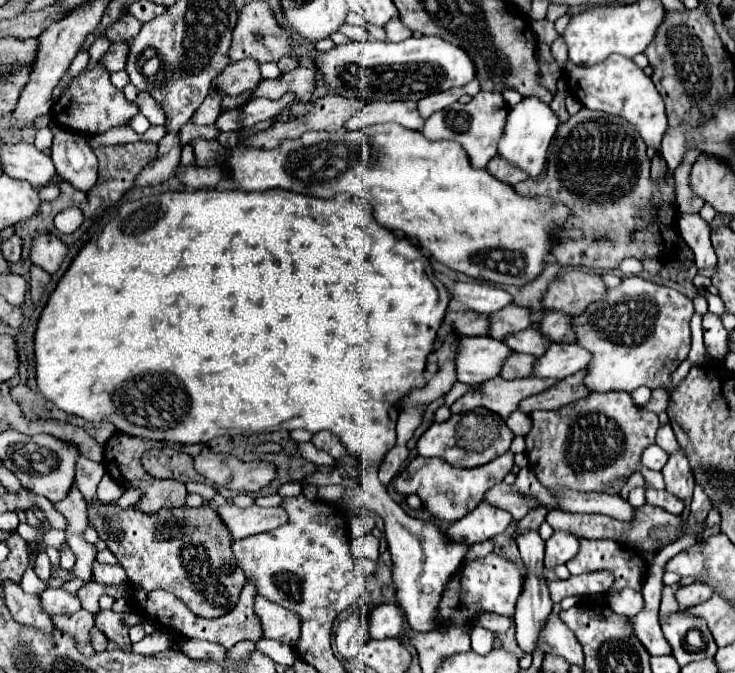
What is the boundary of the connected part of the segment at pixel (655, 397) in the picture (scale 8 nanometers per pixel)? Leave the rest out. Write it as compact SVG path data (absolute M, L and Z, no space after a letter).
M655 389L651 393L651 401L649 401L649 405L645 409L653 411L653 413L661 413L661 411L667 409L667 403L669 403L669 393L665 389Z

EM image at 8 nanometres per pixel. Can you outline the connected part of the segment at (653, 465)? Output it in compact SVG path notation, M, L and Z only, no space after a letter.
M651 445L649 449L643 451L643 457L641 457L641 463L653 471L661 471L663 465L667 463L669 455L659 447L659 445Z

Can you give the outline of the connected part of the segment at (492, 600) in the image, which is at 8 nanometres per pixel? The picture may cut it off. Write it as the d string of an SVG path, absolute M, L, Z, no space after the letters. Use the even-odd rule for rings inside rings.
M489 553L483 559L465 561L461 565L461 569L449 581L449 585L443 593L437 617L443 625L469 623L481 611L491 611L491 613L497 613L497 615L513 617L515 603L517 603L517 597L521 593L521 587L523 587L523 575L515 567L515 563L507 561L505 557ZM461 575L463 575L463 585L461 585Z

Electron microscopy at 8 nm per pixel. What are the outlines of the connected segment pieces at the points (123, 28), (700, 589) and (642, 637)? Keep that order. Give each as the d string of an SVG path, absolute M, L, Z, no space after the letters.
M123 15L121 19L117 19L115 23L111 23L105 31L103 31L103 37L107 37L111 43L117 43L117 41L129 41L133 39L139 31L141 31L141 23L133 17L133 15Z
M695 581L695 583L691 583L687 587L681 587L677 591L677 601L683 609L689 609L693 605L699 605L699 603L707 601L711 595L713 595L713 589L709 585Z
M645 607L639 615L631 617L631 623L633 623L635 635L645 645L649 655L671 655L671 645L663 637L657 611L659 607Z

